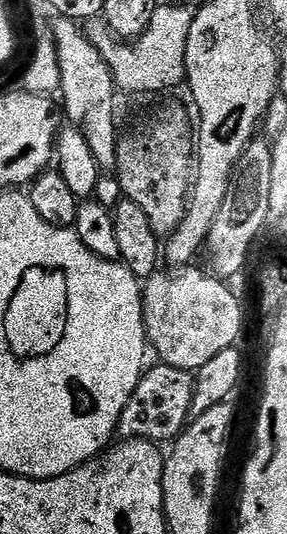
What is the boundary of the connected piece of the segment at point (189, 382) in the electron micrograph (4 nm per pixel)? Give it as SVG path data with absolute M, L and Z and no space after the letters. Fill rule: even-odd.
M164 364L156 365L150 365L146 369L135 392L131 392L131 400L127 400L127 408L123 408L123 416L119 416L116 433L118 439L142 438L148 442L169 444L184 432L190 421L196 377L183 368Z

